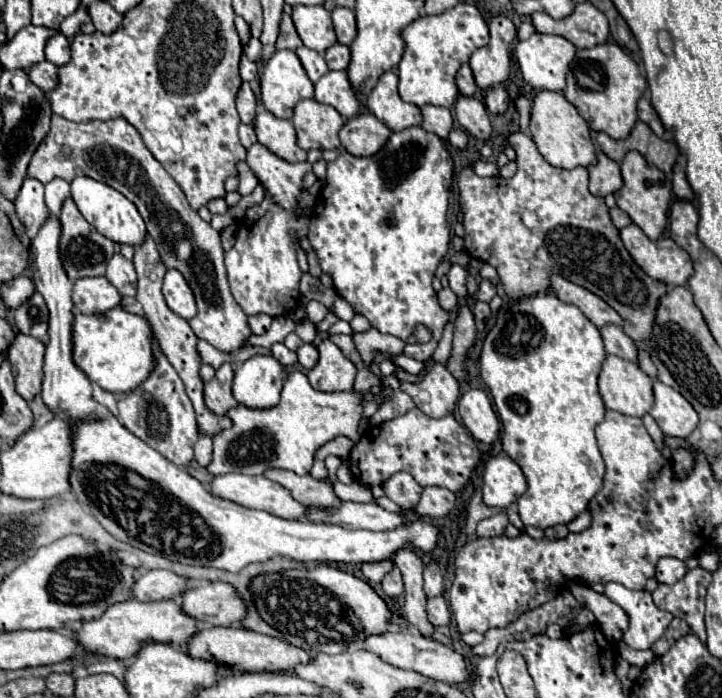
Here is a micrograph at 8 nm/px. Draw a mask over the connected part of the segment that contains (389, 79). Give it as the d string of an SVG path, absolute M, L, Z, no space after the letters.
M386 71L376 87L370 91L368 109L386 123L392 131L402 131L406 127L414 127L422 123L420 109L416 105L404 103L398 95L398 75L392 71Z

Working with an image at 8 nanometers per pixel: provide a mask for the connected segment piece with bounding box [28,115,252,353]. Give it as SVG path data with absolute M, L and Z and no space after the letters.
M52 115L52 129L48 139L44 139L32 157L32 163L28 165L28 177L50 183L56 177L72 181L74 175L86 175L114 187L128 197L140 211L150 237L156 241L166 269L180 271L196 297L198 313L190 321L196 337L208 341L224 353L242 349L252 331L246 323L244 311L232 299L218 231L212 229L210 223L202 221L192 207L188 207L178 183L152 157L152 153L144 147L140 133L126 119L118 117L110 121L98 121L94 125L94 129L88 129L88 123L72 123L60 115Z

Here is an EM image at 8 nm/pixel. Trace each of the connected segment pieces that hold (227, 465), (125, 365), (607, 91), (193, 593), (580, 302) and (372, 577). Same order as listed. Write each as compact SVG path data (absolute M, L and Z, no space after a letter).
M292 371L284 383L282 389L282 399L276 407L266 409L266 411L256 411L248 407L234 407L228 411L232 415L232 431L224 431L220 439L214 439L214 461L208 465L208 471L212 475L224 475L224 473L244 473L244 475L262 475L268 469L288 469L294 471L296 475L306 475L314 463L314 453L328 441L346 435L354 443L360 439L358 433L358 421L362 417L364 401L360 393L352 391L318 391L310 385L308 377L302 371Z
M114 307L106 313L76 313L72 323L72 359L86 377L118 395L136 389L152 373L152 329L144 317Z
M602 43L590 49L578 49L568 71L568 87L564 89L566 99L576 107L576 111L588 121L594 131L604 131L614 139L626 139L636 123L636 103L646 91L646 79L640 75L638 65L626 55L626 51L616 43Z
M228 583L190 585L180 595L180 609L184 615L210 627L228 627L246 615L242 599Z
M560 275L552 277L552 289L560 301L578 307L596 327L604 327L610 323L614 323L614 325L624 323L624 319L612 307L608 307L608 303L604 303L600 297L592 295L588 289L574 285Z
M384 561L384 563L366 563L362 565L362 571L366 575L366 579L370 583L380 583L382 577L392 569L392 561Z

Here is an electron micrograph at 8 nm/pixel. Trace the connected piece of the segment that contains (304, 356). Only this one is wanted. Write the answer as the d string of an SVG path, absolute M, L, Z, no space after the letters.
M303 344L298 351L298 363L304 367L304 369L312 369L315 366L315 347L311 344Z

